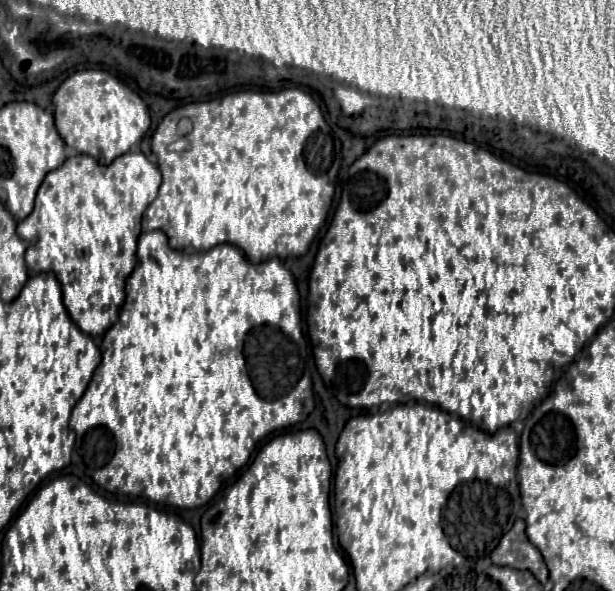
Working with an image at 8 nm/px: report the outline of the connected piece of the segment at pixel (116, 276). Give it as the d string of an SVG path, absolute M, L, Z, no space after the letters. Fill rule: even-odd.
M140 150L118 156L110 166L100 166L92 156L78 154L68 158L60 168L48 172L36 194L32 214L16 228L26 242L26 264L34 274L54 272L62 284L64 306L74 324L88 336L102 336L118 320L126 300L126 280L136 268L136 250L140 238L140 220L148 204L158 196L162 174Z

